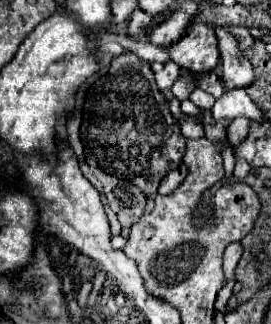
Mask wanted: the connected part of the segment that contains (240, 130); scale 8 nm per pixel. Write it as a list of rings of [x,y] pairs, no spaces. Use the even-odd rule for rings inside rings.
[[[238,117],[232,120],[230,130],[228,130],[228,140],[232,142],[232,146],[238,146],[249,130],[249,119],[245,117]]]

